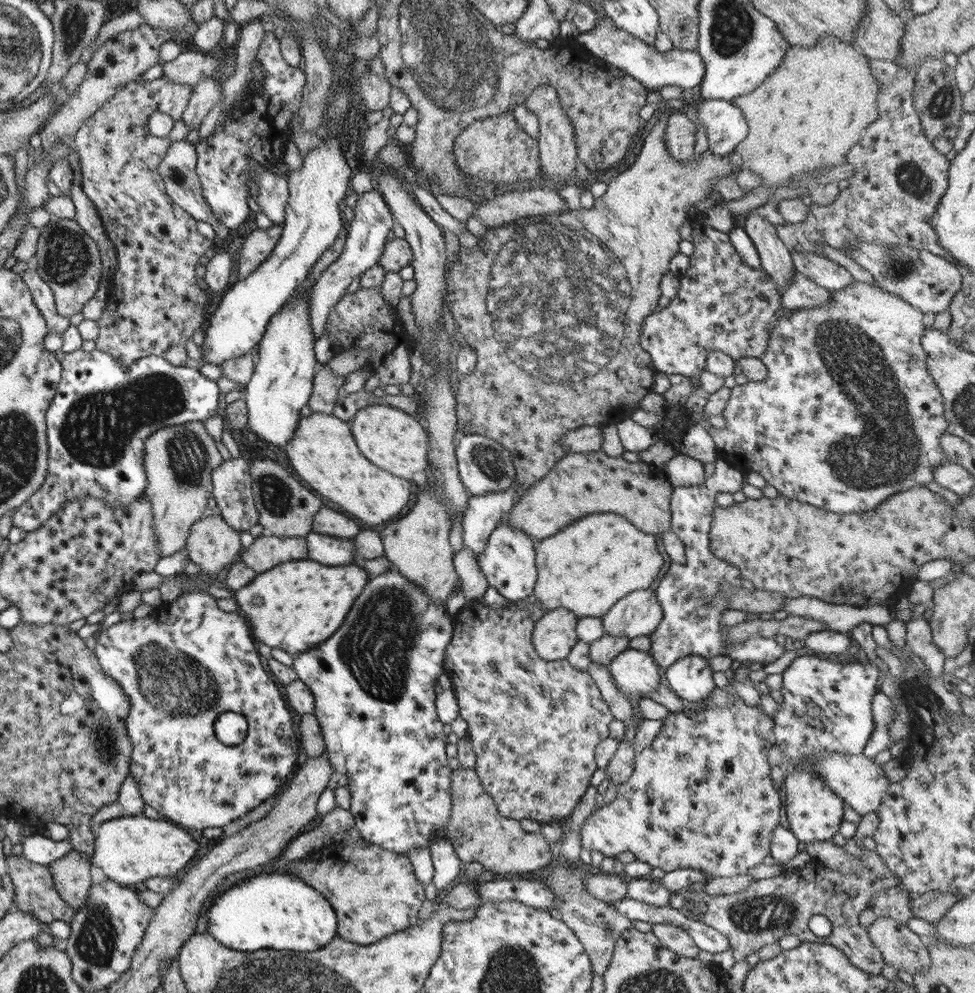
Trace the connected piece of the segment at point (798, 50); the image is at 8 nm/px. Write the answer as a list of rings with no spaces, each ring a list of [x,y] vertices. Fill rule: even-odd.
[[[824,36],[817,40],[815,46],[811,48],[795,47],[791,45],[789,50],[785,52],[785,56],[781,59],[776,69],[767,76],[767,78],[759,83],[751,92],[744,95],[735,97],[731,102],[735,104],[736,108],[743,114],[746,126],[748,128],[745,138],[735,146],[731,154],[733,158],[739,160],[741,170],[749,170],[753,174],[763,179],[763,186],[767,188],[773,186],[773,188],[785,186],[787,187],[791,179],[802,177],[803,175],[818,175],[819,171],[826,169],[827,167],[841,164],[844,162],[847,152],[853,145],[858,144],[859,137],[871,122],[875,122],[875,118],[879,118],[878,107],[878,83],[877,80],[872,77],[871,69],[868,65],[868,59],[862,55],[853,44],[847,44],[836,37]]]

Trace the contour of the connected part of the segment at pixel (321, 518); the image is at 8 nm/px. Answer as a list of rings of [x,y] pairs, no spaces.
[[[324,506],[313,516],[311,531],[342,539],[354,538],[360,532],[353,520]]]

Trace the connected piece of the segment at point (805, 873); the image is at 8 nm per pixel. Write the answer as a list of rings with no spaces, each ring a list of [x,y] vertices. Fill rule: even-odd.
[[[847,838],[844,846],[841,846],[849,857],[860,857],[862,860],[862,873],[856,874],[854,870],[848,870],[847,874],[841,874],[838,870],[827,868],[817,859],[812,859],[805,867],[797,870],[782,870],[781,874],[775,877],[765,879],[757,879],[745,889],[735,894],[713,896],[705,894],[705,892],[686,891],[682,889],[672,894],[668,900],[668,906],[678,910],[683,916],[690,919],[703,922],[707,926],[717,930],[723,937],[727,937],[729,942],[729,950],[732,952],[734,962],[745,960],[746,956],[758,951],[765,945],[777,943],[781,937],[793,935],[798,938],[801,943],[811,942],[819,944],[827,944],[835,946],[837,950],[841,950],[848,962],[854,968],[861,970],[867,974],[880,975],[880,969],[883,962],[879,952],[871,944],[869,937],[866,935],[858,921],[858,914],[865,908],[868,908],[870,896],[878,890],[885,890],[889,887],[897,887],[900,882],[898,878],[882,863],[875,851],[869,851],[863,847],[859,848],[855,845],[855,841]],[[813,914],[821,914],[829,920],[831,924],[831,934],[827,937],[817,938],[807,927],[807,920]]]

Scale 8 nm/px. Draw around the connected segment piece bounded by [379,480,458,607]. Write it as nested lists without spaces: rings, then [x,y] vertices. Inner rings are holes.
[[[421,480],[415,504],[412,504],[409,512],[403,518],[387,524],[379,533],[384,556],[392,568],[407,578],[407,582],[421,588],[431,602],[444,607],[446,600],[456,591],[458,579],[452,565],[454,553],[447,541],[449,533],[446,503],[431,492],[429,484]]]

